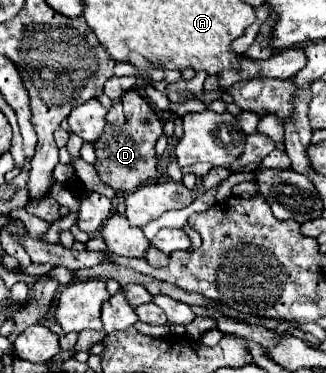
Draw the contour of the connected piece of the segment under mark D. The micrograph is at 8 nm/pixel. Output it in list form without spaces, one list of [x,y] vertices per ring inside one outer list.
[[[129,90],[123,94],[123,104],[125,104],[125,116],[127,124],[125,126],[111,126],[107,124],[105,132],[101,138],[95,142],[95,152],[97,152],[97,164],[95,170],[99,178],[109,184],[113,190],[119,190],[123,194],[129,194],[155,178],[157,174],[157,156],[155,156],[155,144],[159,136],[163,134],[163,124],[153,110],[153,106],[137,92]]]

